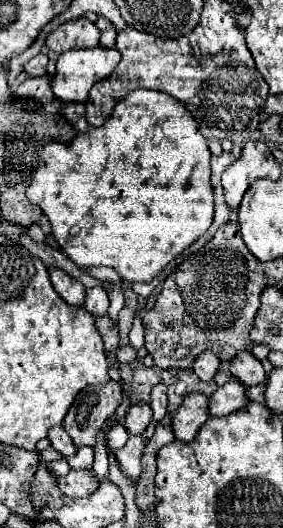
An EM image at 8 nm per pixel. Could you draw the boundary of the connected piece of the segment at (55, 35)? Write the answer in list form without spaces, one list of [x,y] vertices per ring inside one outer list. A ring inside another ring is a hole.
[[[77,18],[77,20],[65,22],[57,30],[53,30],[47,36],[45,44],[49,50],[53,50],[57,54],[67,52],[67,50],[93,48],[99,44],[99,30],[87,18]]]

